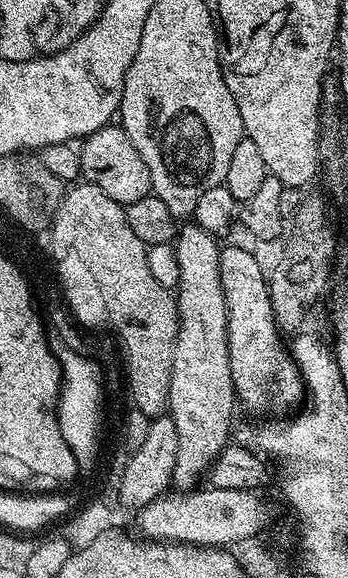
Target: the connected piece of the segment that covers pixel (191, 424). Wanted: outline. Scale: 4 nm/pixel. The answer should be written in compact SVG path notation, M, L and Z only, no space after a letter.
M195 222L185 224L188 225L179 229L174 241L180 275L174 292L180 329L172 351L167 411L178 429L178 458L174 458L172 484L180 490L192 490L230 444L234 432L232 411L237 411L238 401L230 374L228 311L218 270L221 245L202 226Z

